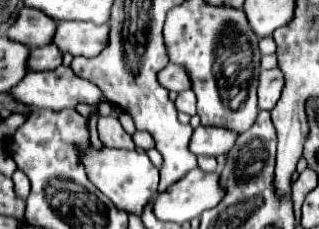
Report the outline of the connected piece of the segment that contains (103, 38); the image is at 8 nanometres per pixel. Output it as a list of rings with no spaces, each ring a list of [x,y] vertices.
[[[58,22],[54,44],[62,52],[70,52],[72,56],[98,56],[108,46],[108,24],[92,24],[92,22]]]

